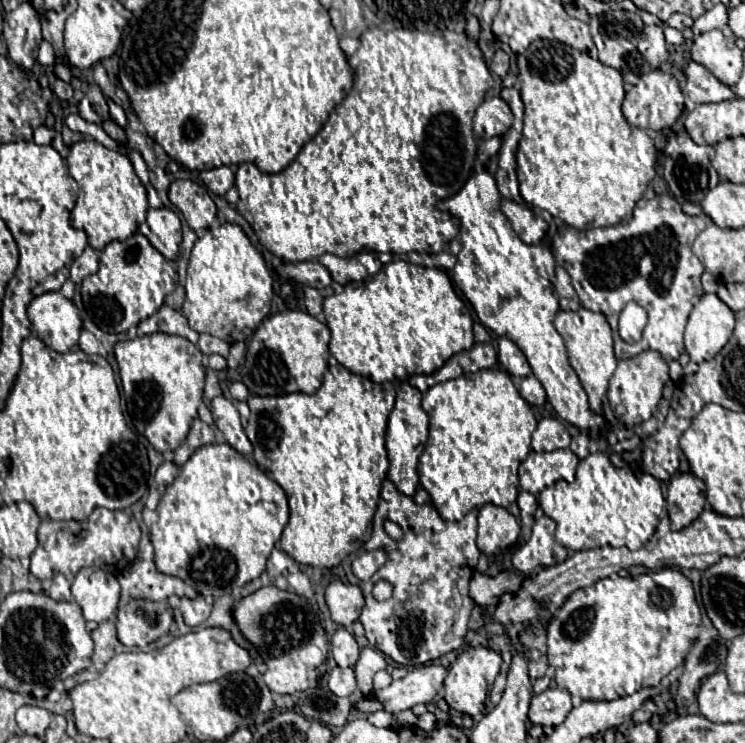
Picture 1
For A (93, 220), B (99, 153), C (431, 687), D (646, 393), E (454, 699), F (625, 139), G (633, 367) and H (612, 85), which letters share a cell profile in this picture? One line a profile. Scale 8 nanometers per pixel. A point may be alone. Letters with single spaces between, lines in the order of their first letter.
A B
C
D G
E
F H

